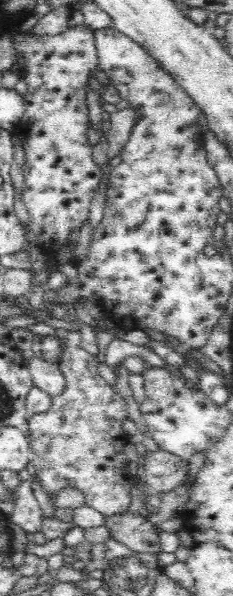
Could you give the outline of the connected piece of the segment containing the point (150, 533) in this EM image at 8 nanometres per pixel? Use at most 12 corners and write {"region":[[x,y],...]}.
{"region":[[141,515],[104,523],[112,538],[142,555],[160,552],[158,526]]}

